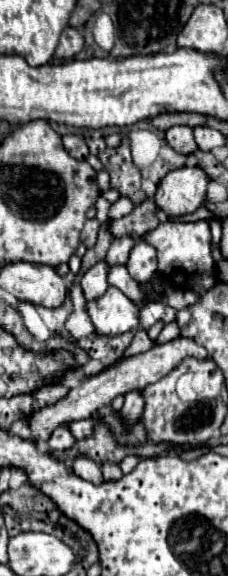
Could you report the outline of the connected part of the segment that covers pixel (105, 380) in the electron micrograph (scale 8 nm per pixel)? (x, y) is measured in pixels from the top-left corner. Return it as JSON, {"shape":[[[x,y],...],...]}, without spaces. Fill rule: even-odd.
{"shape":[[[176,338],[172,342],[166,344],[156,344],[154,348],[150,348],[148,352],[130,356],[130,358],[122,358],[120,362],[116,362],[114,366],[102,370],[96,376],[84,378],[80,382],[80,386],[72,388],[68,392],[68,396],[64,396],[64,400],[48,406],[48,408],[40,408],[38,412],[34,412],[28,420],[30,426],[30,440],[40,442],[40,440],[48,440],[50,434],[60,426],[60,424],[68,424],[68,422],[76,422],[76,420],[84,420],[88,416],[92,416],[96,410],[100,410],[102,406],[112,404],[112,400],[118,394],[128,394],[136,388],[144,388],[156,380],[160,380],[162,376],[166,376],[172,368],[176,368],[180,364],[182,358],[186,356],[196,356],[196,358],[206,358],[206,350],[202,346],[198,346],[192,338]]]}

